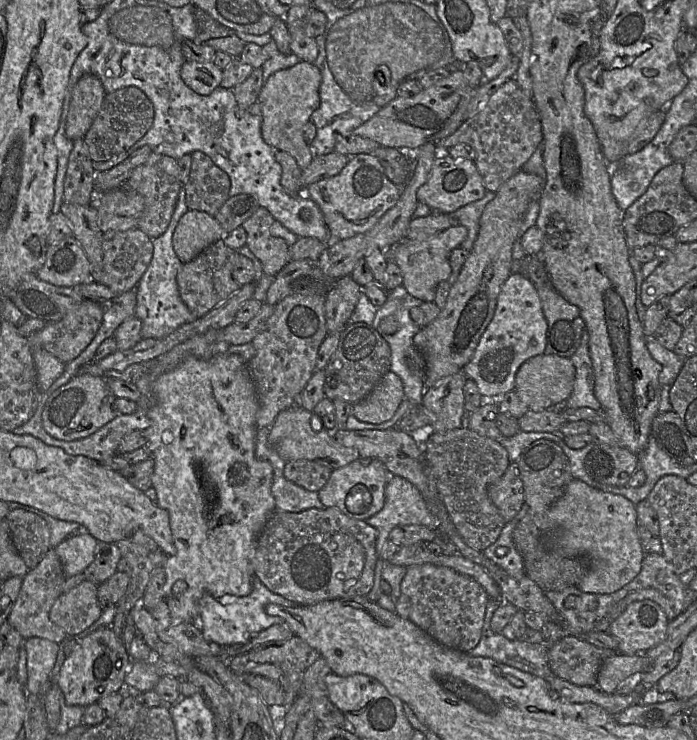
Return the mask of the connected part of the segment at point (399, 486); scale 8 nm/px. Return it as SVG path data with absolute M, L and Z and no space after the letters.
M390 475L385 488L383 508L365 520L366 524L377 530L376 553L378 560L390 532L399 526L424 526L437 530L436 518L420 491L403 477Z

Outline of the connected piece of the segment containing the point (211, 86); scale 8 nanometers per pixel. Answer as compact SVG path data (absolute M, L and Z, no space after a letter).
M185 61L181 69L185 84L200 95L209 95L220 86L223 70L214 62Z

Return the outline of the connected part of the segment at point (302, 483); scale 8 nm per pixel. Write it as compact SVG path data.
M309 460L287 462L284 477L294 484L312 492L318 492L328 481L334 469Z

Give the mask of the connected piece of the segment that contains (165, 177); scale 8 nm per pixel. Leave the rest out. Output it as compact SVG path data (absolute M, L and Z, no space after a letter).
M152 152L145 163L132 170L126 186L143 196L145 201L138 228L151 239L161 236L169 226L182 187L177 160Z

